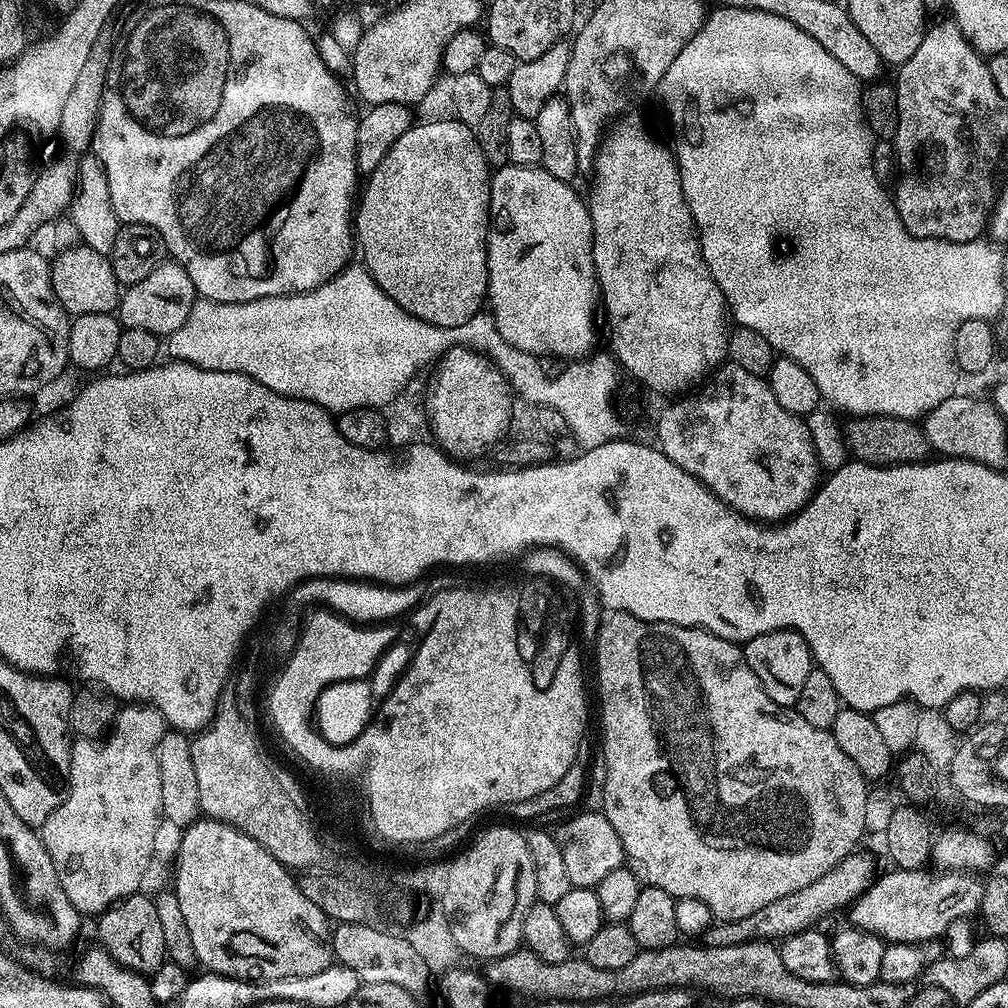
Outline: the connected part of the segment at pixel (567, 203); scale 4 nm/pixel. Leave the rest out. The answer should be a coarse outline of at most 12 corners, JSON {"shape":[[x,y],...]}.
{"shape":[[539,166],[491,173],[498,334],[572,362],[596,344],[583,195]]}

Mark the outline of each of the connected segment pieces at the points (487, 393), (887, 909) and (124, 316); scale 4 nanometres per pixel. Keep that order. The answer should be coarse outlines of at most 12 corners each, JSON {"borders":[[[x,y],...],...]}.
{"borders":[[[452,348],[422,400],[456,462],[505,439],[514,393],[493,360]],[[896,868],[847,909],[851,927],[919,945],[971,917],[979,879]],[[165,262],[123,289],[124,328],[167,338],[197,299],[181,264]]]}

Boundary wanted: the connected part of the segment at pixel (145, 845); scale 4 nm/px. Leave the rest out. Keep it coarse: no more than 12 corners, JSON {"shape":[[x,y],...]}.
{"shape":[[120,709],[73,739],[38,828],[66,898],[141,891],[162,825],[164,715]]}

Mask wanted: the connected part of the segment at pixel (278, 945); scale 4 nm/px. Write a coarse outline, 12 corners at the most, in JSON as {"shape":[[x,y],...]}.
{"shape":[[221,820],[183,829],[174,891],[209,973],[332,967],[333,925]]}

